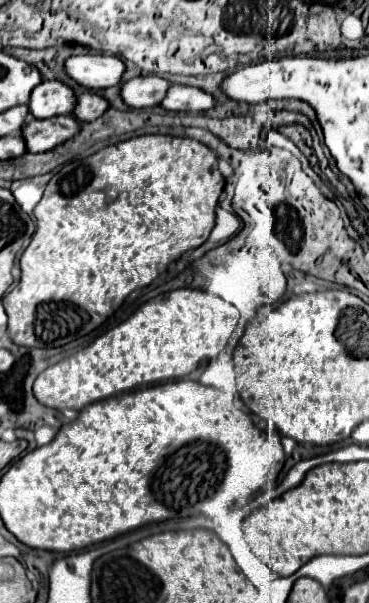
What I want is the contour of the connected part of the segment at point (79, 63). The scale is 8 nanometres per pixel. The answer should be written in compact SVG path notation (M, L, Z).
M85 54L71 56L65 60L65 74L75 80L79 86L89 90L103 90L119 84L125 64L117 56L101 56L101 54Z

